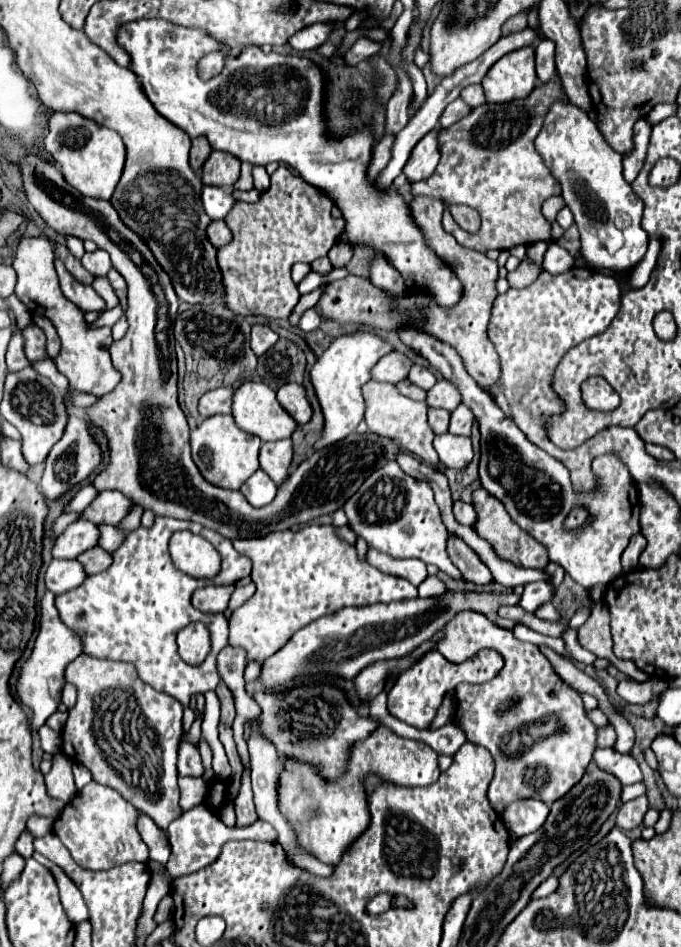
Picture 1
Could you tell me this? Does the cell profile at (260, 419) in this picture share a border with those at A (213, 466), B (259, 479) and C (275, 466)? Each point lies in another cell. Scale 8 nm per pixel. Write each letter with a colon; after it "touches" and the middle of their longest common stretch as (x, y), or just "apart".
A: touches (244, 430)
B: apart
C: touches (277, 439)

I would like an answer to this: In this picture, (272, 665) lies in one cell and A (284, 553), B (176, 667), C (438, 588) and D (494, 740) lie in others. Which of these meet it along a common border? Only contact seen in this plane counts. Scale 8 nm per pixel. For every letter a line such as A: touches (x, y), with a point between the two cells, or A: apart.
A: touches (336, 612)
B: apart
C: touches (433, 597)
D: touches (466, 609)

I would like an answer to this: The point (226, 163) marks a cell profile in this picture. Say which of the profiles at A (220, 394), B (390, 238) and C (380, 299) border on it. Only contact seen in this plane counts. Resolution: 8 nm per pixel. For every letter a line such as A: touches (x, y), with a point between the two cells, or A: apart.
A: apart
B: touches (228, 152)
C: apart

